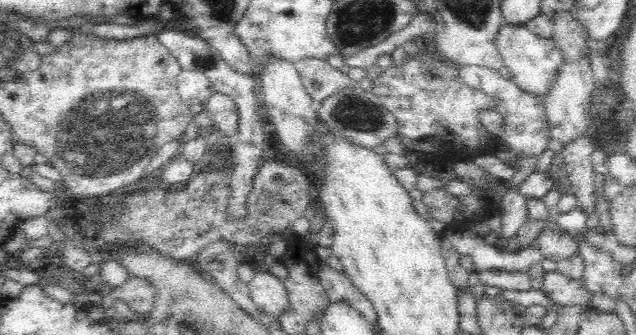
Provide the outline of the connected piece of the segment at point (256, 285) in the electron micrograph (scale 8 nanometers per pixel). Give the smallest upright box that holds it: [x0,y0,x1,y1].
[248,271,288,319]

